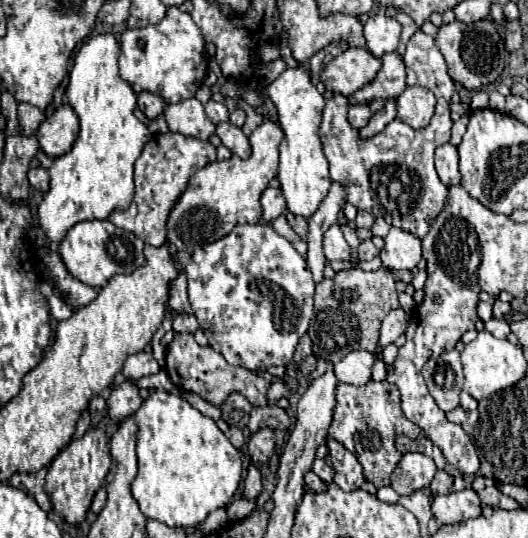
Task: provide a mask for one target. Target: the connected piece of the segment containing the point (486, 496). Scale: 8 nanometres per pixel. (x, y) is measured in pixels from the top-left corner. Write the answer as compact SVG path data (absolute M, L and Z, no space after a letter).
M488 480L486 488L480 492L480 500L482 500L482 504L484 504L484 506L492 506L492 508L498 508L498 498L500 498L500 492L498 492L496 484Z

